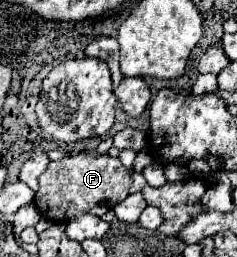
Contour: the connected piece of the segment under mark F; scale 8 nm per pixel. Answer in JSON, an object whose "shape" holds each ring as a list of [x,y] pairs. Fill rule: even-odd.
{"shape":[[[81,151],[47,165],[39,177],[39,193],[35,195],[35,205],[45,219],[61,223],[69,217],[75,217],[77,213],[93,213],[101,217],[129,195],[129,187],[131,173],[117,157]]]}

